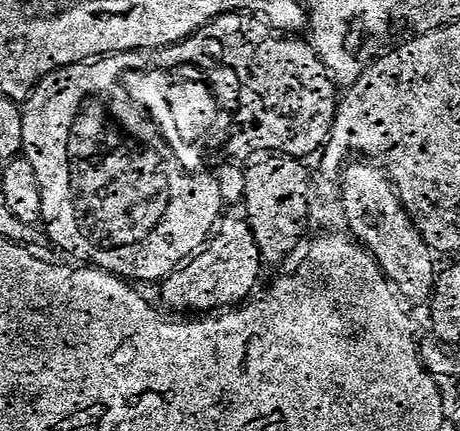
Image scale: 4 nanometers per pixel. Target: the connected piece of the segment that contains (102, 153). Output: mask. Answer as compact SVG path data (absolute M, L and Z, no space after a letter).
M115 53L108 57L98 57L92 61L86 61L79 65L68 65L58 68L53 73L40 81L33 89L28 101L24 102L21 118L23 119L23 157L35 167L35 175L39 175L39 187L43 195L43 215L41 221L50 242L58 245L65 253L78 257L78 262L86 266L103 269L107 273L113 273L130 283L137 281L154 281L160 283L166 277L171 276L176 269L180 269L190 259L197 256L205 248L210 237L213 236L222 216L223 200L220 195L220 184L216 176L205 174L205 171L190 171L181 165L179 158L173 153L173 149L164 139L156 123L144 109L131 99L131 95L124 90L121 82L123 75L132 69L142 68L142 54Z

